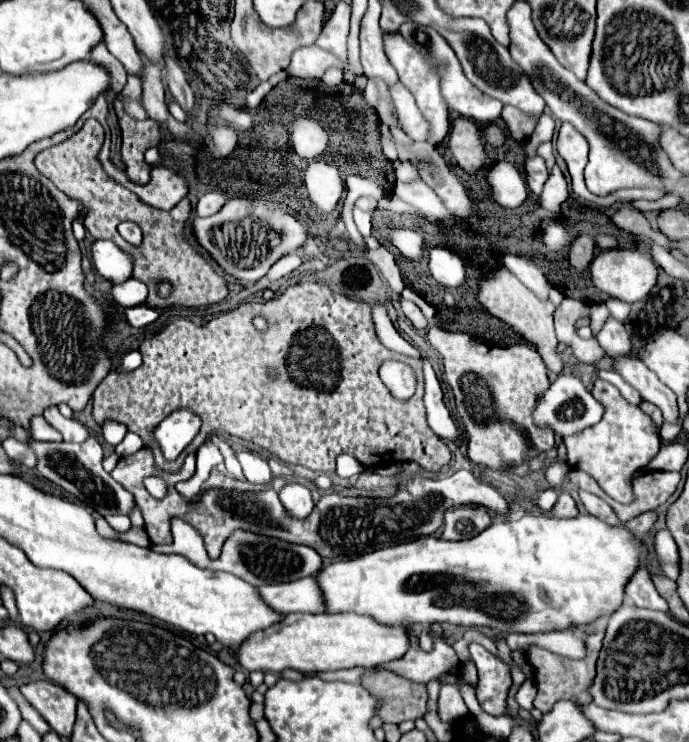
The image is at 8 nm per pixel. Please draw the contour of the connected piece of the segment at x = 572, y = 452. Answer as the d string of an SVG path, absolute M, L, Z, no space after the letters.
M598 378L590 392L604 406L604 416L596 426L586 428L576 436L564 438L564 446L568 450L568 464L576 470L588 472L600 484L600 488L616 502L630 504L634 500L630 482L632 474L642 470L660 450L658 430L638 406L628 404L620 396L616 386Z

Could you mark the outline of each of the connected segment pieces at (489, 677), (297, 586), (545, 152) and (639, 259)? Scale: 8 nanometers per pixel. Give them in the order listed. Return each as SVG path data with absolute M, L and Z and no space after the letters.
M470 644L470 654L474 658L478 672L476 698L478 698L480 706L492 716L506 714L506 710L508 710L506 698L508 698L508 690L512 686L510 668L500 658L492 656L480 644Z
M302 578L286 584L268 584L260 586L260 594L264 600L282 614L290 612L308 612L322 614L326 612L324 594L316 584L316 578Z
M549 141L541 144L537 150L537 153L539 156L544 158L548 172L550 173L553 166L555 165L552 143Z
M604 250L600 252L592 264L592 282L598 290L608 294L610 298L622 300L626 304L632 304L636 300L642 300L648 296L648 292L656 286L656 276L658 276L658 266L652 262L648 254L640 254L638 250Z

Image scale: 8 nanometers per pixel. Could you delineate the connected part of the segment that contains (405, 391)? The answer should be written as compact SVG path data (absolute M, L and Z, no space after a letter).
M400 360L382 362L380 378L396 400L404 402L404 400L412 398L412 394L416 390L416 374L414 374L412 366L408 366L406 362L400 362Z

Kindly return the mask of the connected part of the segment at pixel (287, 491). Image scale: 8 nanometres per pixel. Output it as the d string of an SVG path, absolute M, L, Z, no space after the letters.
M286 484L280 490L280 501L290 516L297 519L304 519L310 515L314 508L312 494L302 484Z

